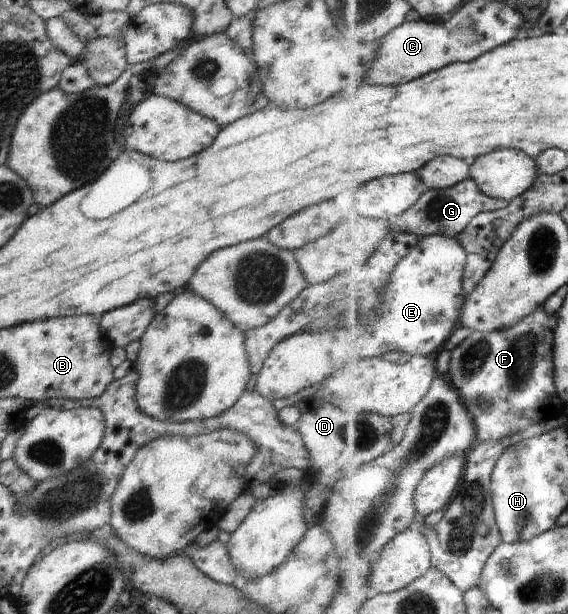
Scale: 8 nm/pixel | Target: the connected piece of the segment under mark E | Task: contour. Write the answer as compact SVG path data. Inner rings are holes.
M429 235L423 238L394 271L392 282L386 291L386 302L381 304L382 316L373 324L373 336L359 336L359 332L357 336L353 336L350 331L344 329L327 331L317 328L315 332L297 332L281 340L269 352L255 382L256 392L272 403L277 399L289 398L300 390L311 388L313 384L322 383L337 369L351 362L359 364L363 359L382 357L396 351L413 356L439 354L452 339L457 327L462 325L462 311L467 300L464 279L468 268L468 257L467 248L457 237Z

